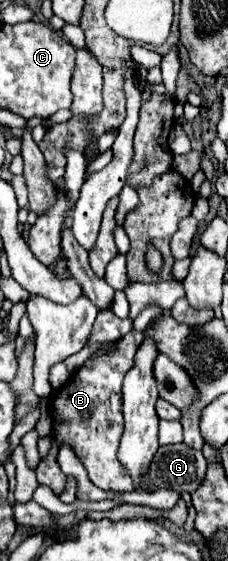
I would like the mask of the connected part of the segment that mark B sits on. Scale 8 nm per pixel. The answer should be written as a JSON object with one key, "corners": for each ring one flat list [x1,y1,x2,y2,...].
{"corners":[[129,332,127,336,119,338,115,348,111,352,101,352,99,354,99,362,89,362,89,366,81,366,77,372,71,374,69,382,51,396,49,400,49,416,53,420,53,436,51,436,51,450,49,454,39,462,35,474,37,474,37,482,43,486,49,486,53,490,53,494,61,494,65,490,67,484,67,476,65,480,61,480,61,468,57,464,57,452,63,444,67,444,77,458,81,458,81,462,85,464,87,472,89,472,89,480,105,490,105,492,129,492,133,490,131,478,121,470,121,464,117,460,117,448,119,448,119,438,123,434,123,416,121,416,121,382,123,376,129,372,129,368,133,368,133,360,135,360,135,352,137,348,143,344,145,334,143,332]]}

